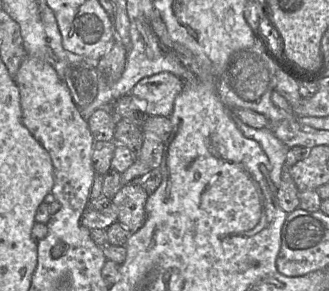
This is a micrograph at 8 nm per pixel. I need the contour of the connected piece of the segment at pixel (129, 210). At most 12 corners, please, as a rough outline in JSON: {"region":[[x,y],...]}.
{"region":[[128,184],[111,199],[117,222],[129,232],[146,221],[149,195]]}

